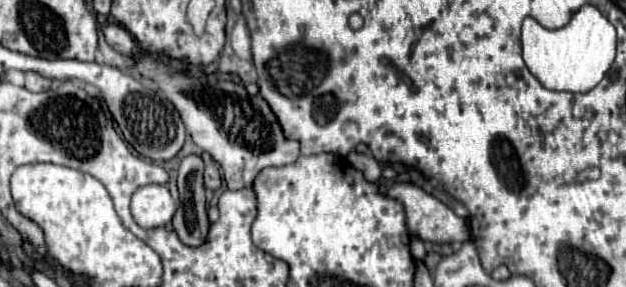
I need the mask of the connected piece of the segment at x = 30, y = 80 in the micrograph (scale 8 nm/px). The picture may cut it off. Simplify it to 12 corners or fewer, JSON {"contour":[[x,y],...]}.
{"contour":[[25,72],[25,88],[45,92],[51,88],[47,80],[35,72]]}

